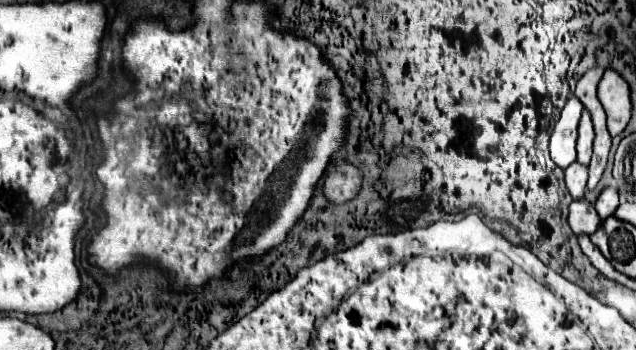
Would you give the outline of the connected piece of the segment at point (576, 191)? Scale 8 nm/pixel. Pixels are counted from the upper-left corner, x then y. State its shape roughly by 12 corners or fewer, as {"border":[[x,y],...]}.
{"border":[[574,162],[566,174],[572,200],[586,194],[588,168]]}

